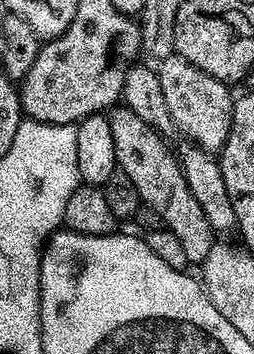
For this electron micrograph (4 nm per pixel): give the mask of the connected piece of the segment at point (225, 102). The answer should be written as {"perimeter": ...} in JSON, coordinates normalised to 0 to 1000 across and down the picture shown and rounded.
{"perimeter":[[[709,158],[650,161],[614,195],[630,249],[646,254],[646,291],[677,325],[697,373],[815,429],[854,435],[906,379],[925,277],[906,274],[894,232],[787,201]]]}

